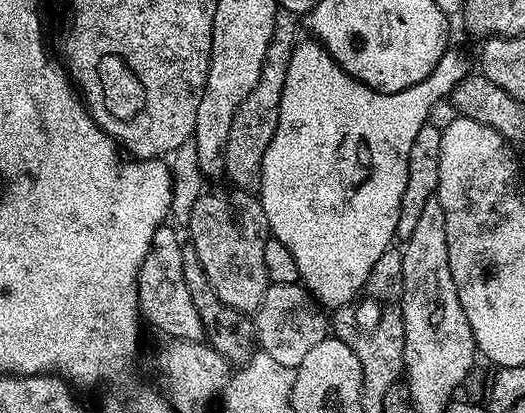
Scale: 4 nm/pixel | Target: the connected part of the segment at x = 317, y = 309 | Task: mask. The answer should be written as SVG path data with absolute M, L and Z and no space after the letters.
M301 283L270 284L252 319L257 347L276 358L276 362L293 369L298 368L307 353L328 336L327 313Z

